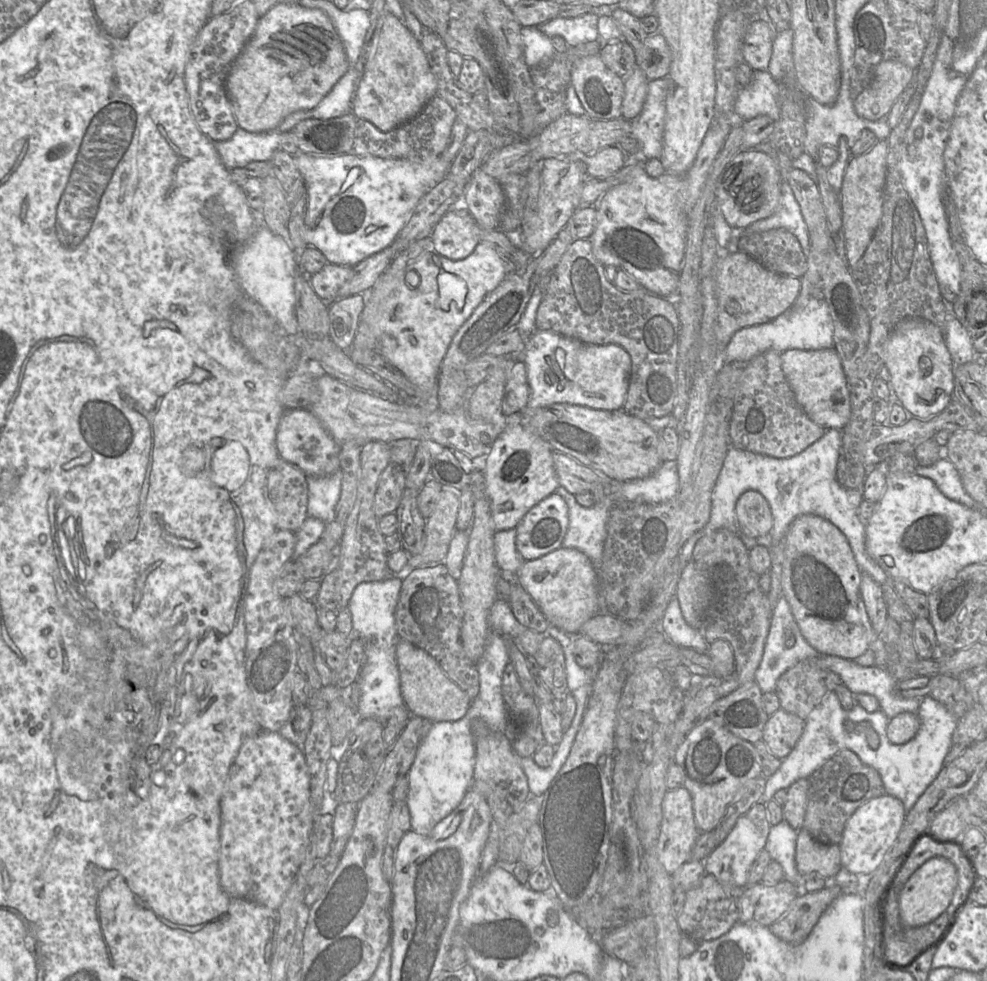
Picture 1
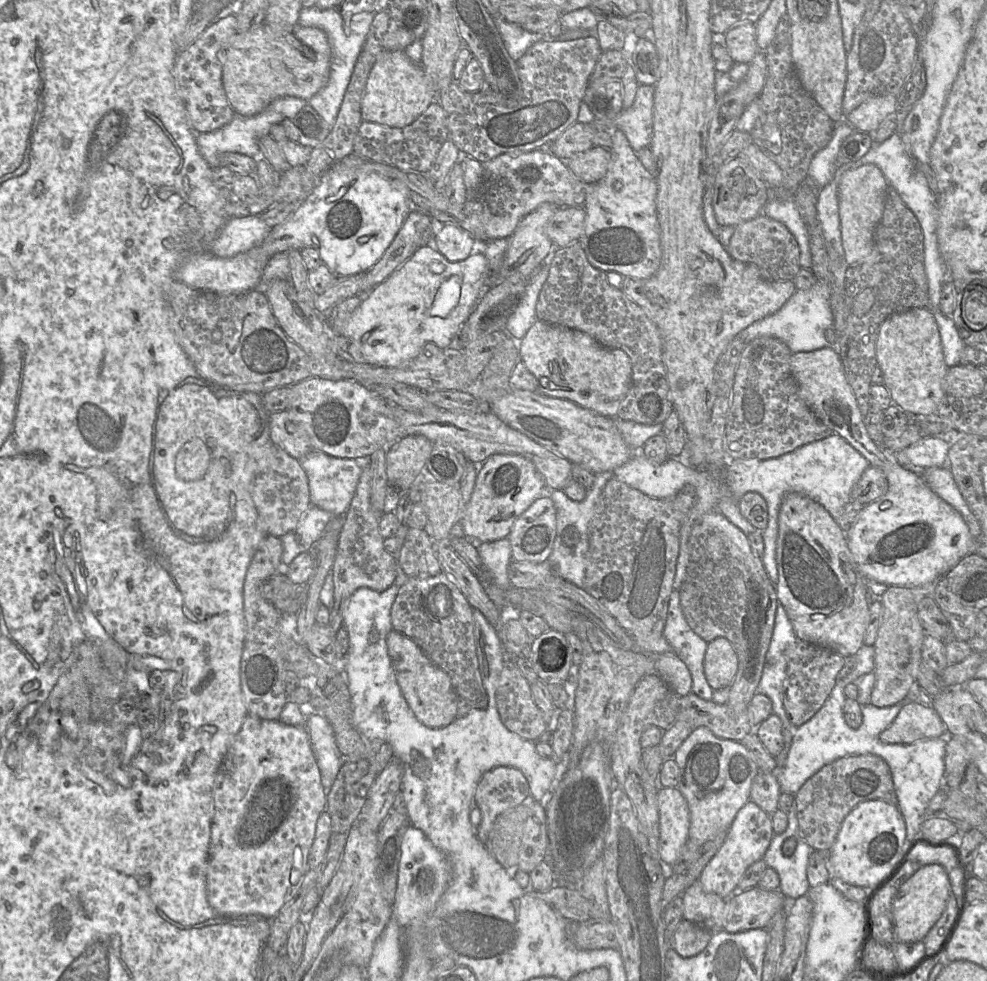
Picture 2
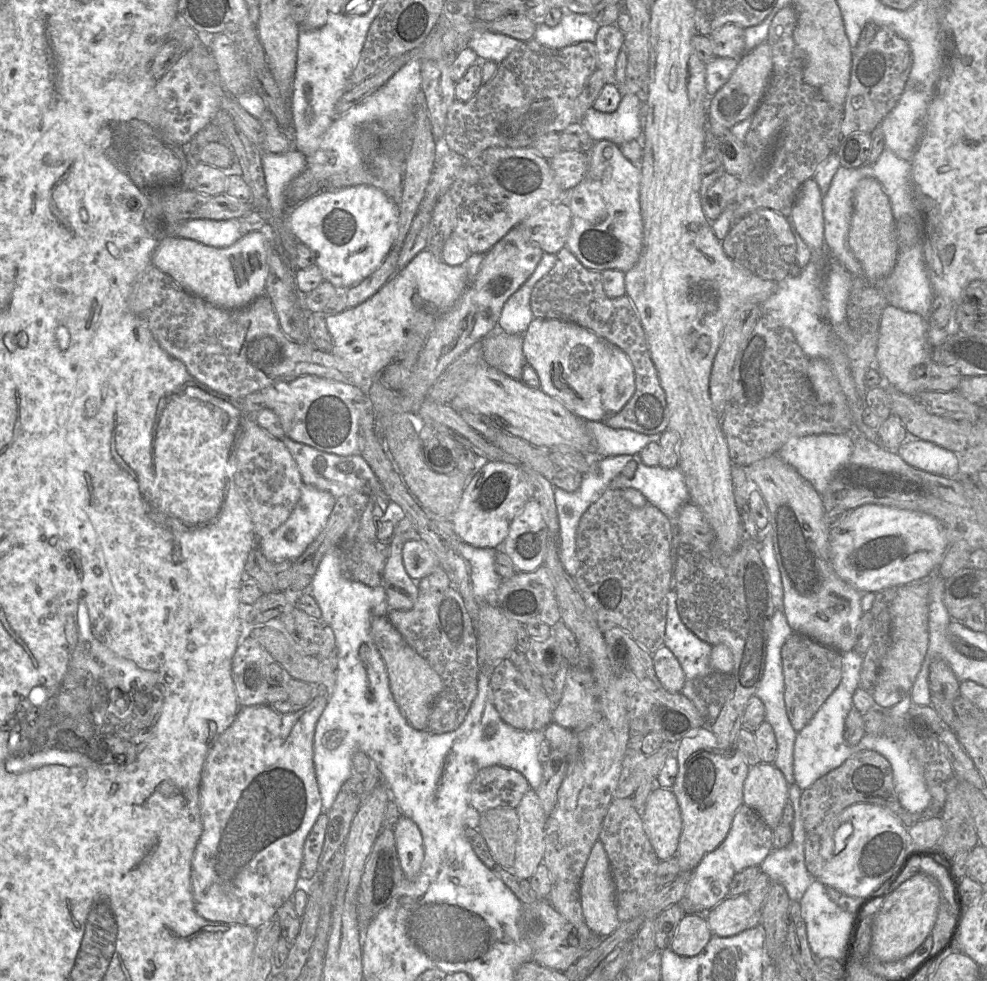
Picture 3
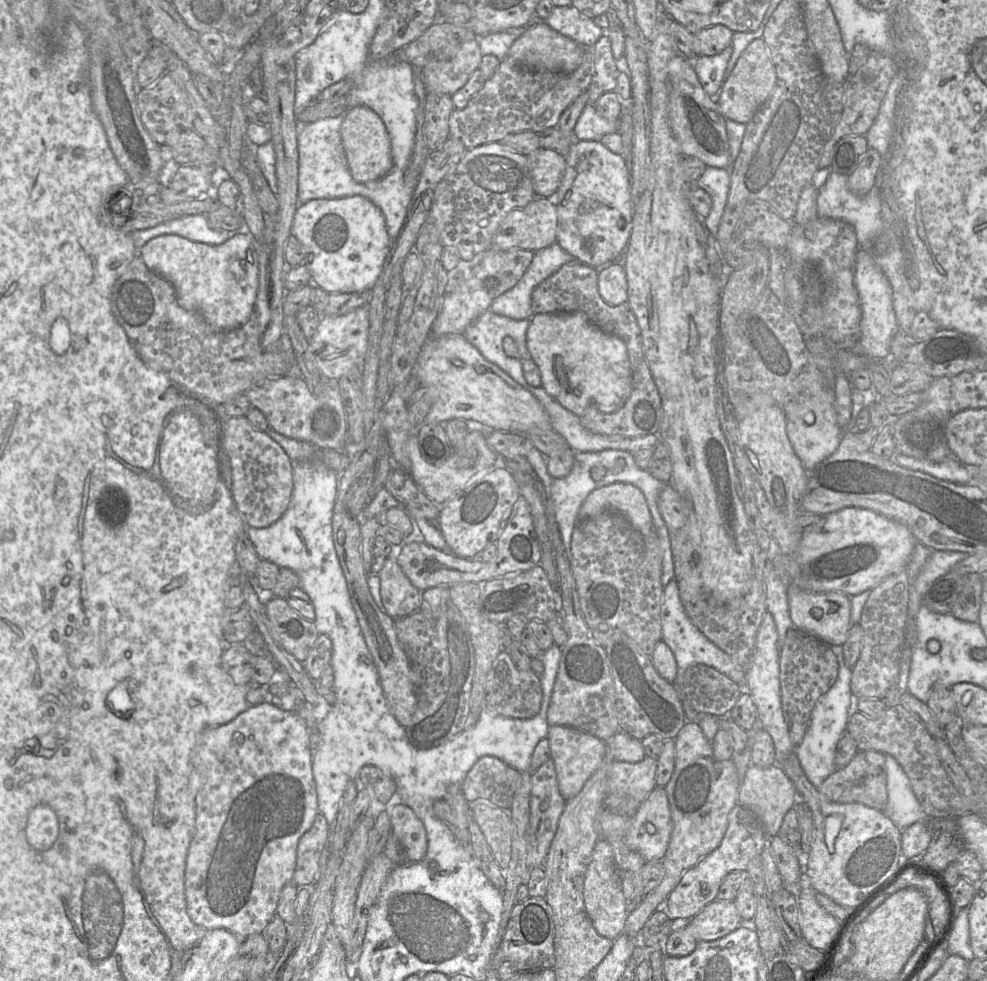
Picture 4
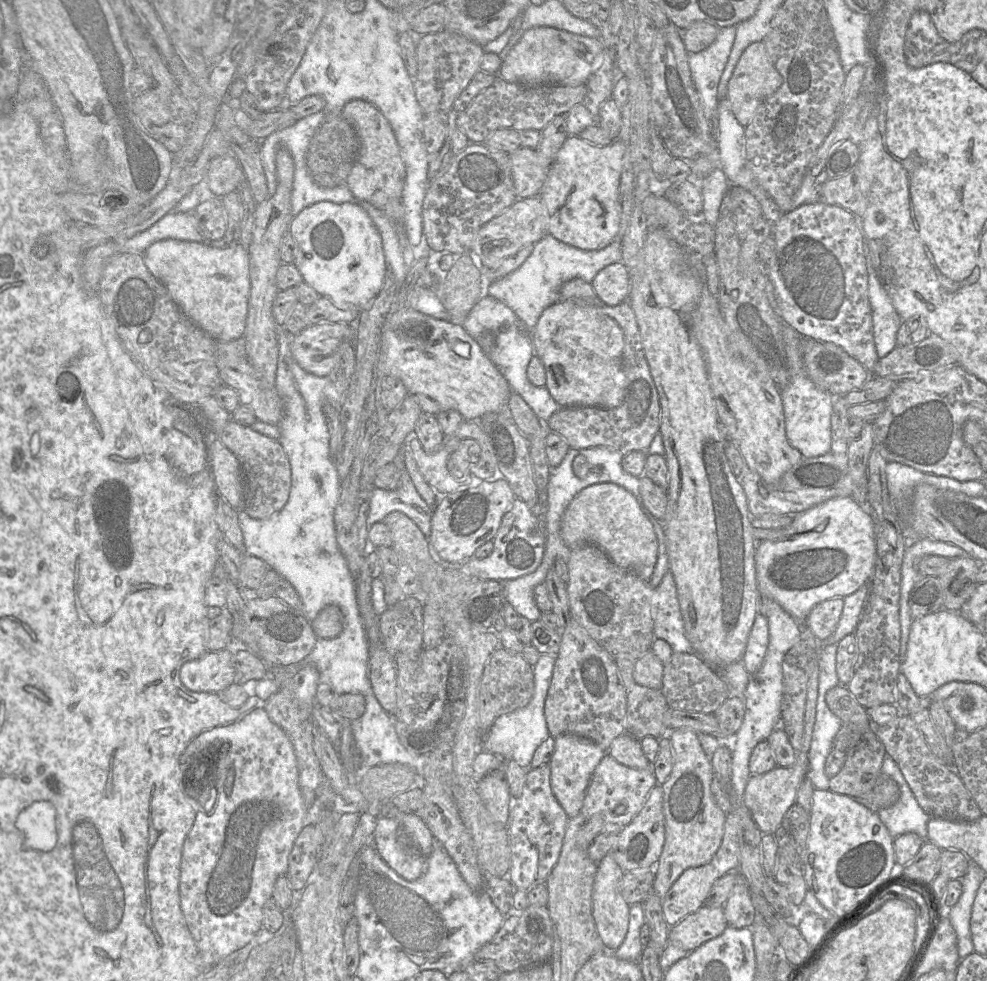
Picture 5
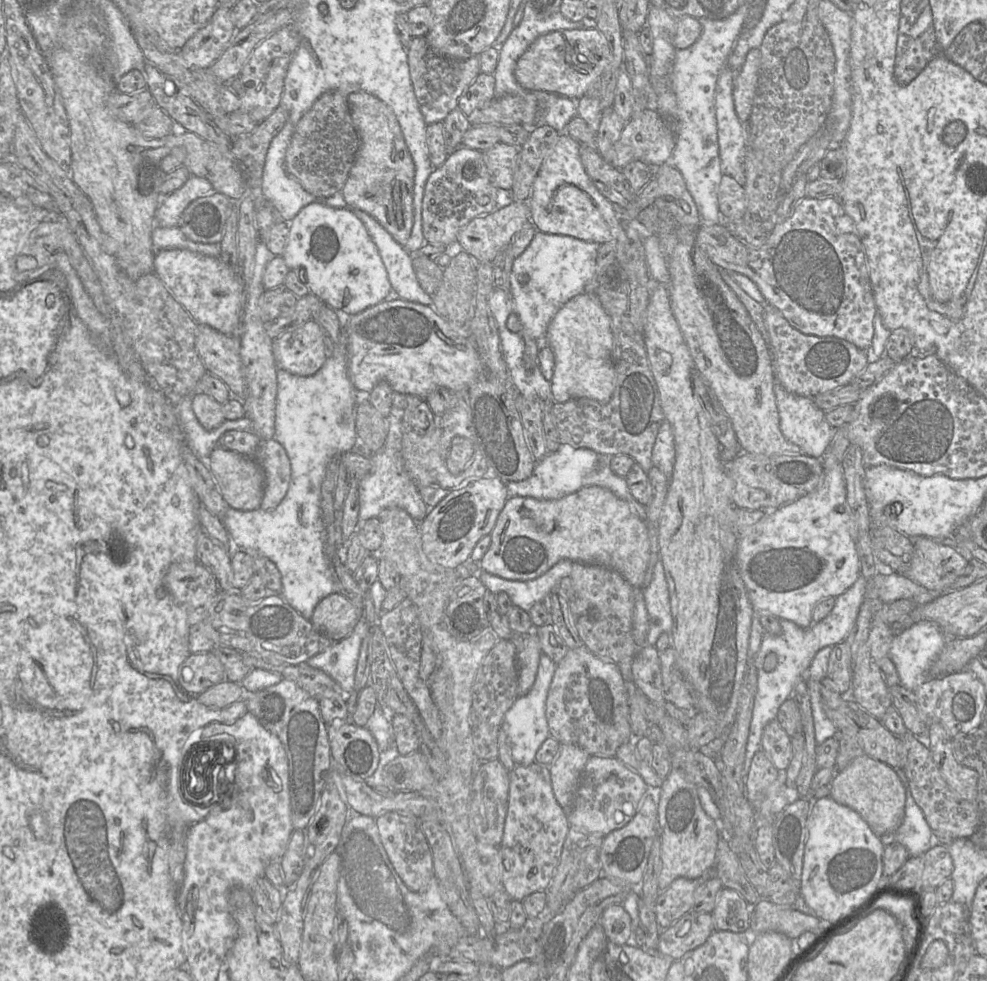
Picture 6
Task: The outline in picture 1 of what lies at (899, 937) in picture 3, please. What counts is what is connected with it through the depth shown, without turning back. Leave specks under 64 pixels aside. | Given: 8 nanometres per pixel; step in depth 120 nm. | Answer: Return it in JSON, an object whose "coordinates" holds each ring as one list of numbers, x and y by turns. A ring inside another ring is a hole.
{"coordinates":[[933,857,919,867,905,884,899,899,899,916,905,927,919,927,938,918,951,903,958,874,954,864,945,857]]}

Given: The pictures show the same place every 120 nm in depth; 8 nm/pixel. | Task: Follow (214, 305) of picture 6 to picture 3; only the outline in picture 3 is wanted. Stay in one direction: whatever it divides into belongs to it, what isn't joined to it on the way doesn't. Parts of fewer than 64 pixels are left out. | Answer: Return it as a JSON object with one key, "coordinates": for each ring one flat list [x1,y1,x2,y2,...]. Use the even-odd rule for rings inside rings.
{"coordinates":[[261,231,245,233,234,244,224,248,167,236,154,250,151,266,170,276,186,292,213,305,225,309,241,308,265,293,268,275,267,236]]}

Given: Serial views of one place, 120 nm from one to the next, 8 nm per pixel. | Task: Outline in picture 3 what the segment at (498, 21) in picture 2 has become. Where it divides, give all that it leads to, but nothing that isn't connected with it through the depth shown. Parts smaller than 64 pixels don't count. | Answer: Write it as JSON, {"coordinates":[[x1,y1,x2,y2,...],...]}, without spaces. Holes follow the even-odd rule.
{"coordinates":[[487,30,469,32,473,33,473,38,467,47,476,53,478,60,491,60,497,64,522,43,522,41,510,36]]}

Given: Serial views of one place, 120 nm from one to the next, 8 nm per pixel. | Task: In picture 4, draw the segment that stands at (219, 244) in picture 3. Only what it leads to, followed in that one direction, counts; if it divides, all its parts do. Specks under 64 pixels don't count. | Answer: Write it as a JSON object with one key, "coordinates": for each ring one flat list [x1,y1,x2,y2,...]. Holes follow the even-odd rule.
{"coordinates":[[198,214,179,217,154,227,134,231,132,239,139,251,150,239,166,234,179,235,193,242,219,245,233,237,237,232,222,233,213,230,208,225,207,217]]}

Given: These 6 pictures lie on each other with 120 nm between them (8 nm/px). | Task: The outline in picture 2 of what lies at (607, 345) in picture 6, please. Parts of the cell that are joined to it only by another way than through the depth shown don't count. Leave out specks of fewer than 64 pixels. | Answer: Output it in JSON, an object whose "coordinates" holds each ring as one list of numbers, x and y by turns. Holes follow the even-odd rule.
{"coordinates":[[536,320,521,341,521,360,538,380,537,392,570,400,600,415,615,418,632,384,632,363,621,349,600,344,579,330]]}

